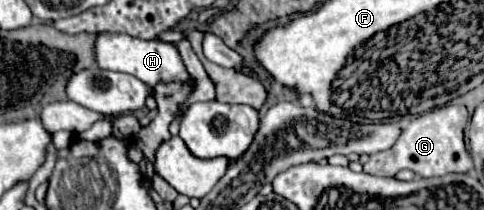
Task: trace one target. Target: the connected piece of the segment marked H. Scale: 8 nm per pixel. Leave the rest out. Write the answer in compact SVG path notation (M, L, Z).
M100 33L96 39L96 59L98 59L100 69L130 73L130 75L138 77L150 89L154 89L158 83L188 83L192 91L196 87L196 81L186 71L186 65L174 43L164 43L164 41L156 41L156 39L144 41L144 39L128 37L128 35Z

